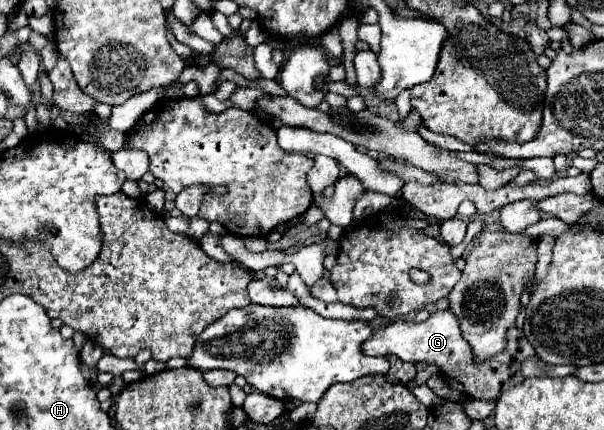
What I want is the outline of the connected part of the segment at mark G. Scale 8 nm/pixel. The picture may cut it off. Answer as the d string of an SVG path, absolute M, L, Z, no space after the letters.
M448 309L432 313L428 317L428 321L424 321L424 323L394 321L386 327L380 327L372 333L372 337L368 341L364 341L362 349L366 355L396 355L398 359L402 359L406 363L418 363L418 361L436 363L444 375L454 377L458 383L462 383L464 391L472 399L498 399L500 393L508 391L510 387L518 385L524 379L520 373L522 361L536 355L532 345L524 337L524 333L520 329L510 329L508 345L502 353L498 353L496 357L492 357L488 361L474 363L472 349L470 349L468 341L462 337L458 319Z

